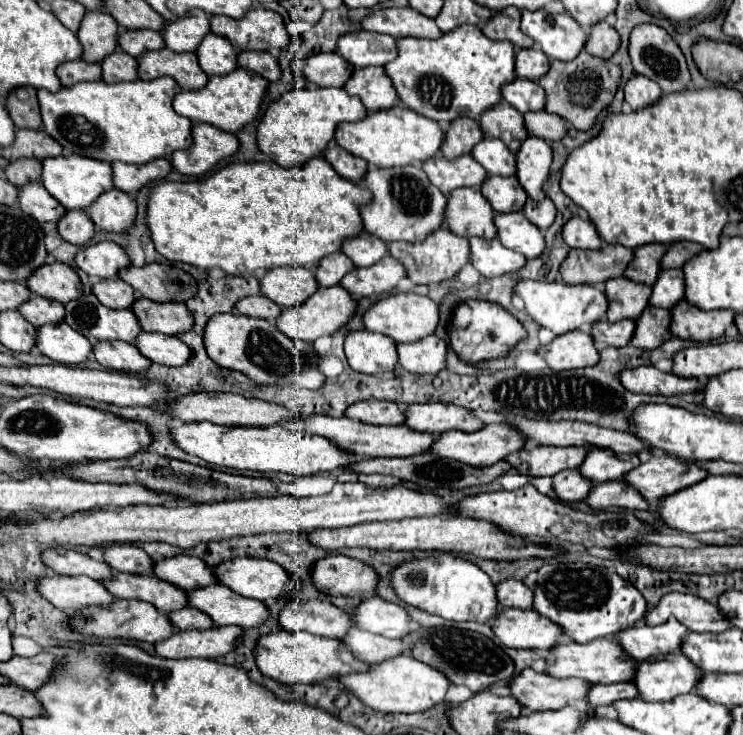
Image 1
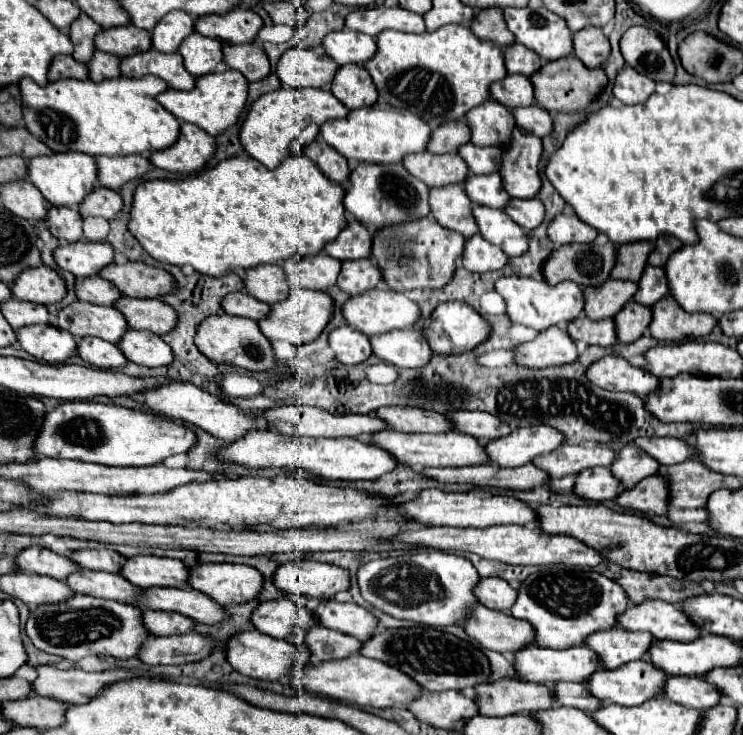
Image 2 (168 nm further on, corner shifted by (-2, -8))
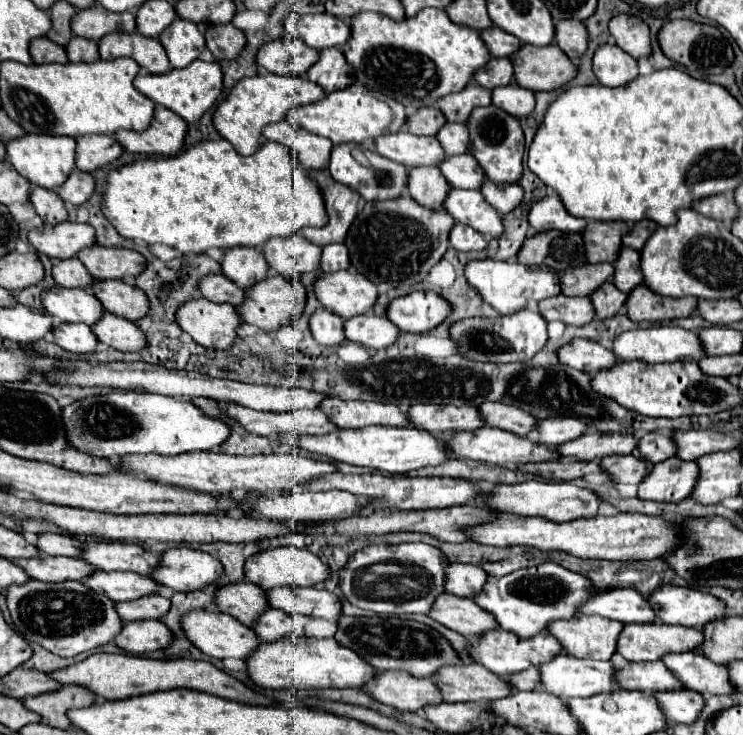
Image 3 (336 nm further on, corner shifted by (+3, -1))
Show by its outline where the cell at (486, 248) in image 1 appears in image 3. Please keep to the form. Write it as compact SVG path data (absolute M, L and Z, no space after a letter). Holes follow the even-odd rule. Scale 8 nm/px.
M454 225L450 231L450 245L456 251L482 251L486 249L488 241L468 225Z

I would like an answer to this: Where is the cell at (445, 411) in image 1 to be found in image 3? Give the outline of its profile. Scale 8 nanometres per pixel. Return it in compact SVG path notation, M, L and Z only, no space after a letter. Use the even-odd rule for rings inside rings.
M486 401L478 405L478 413L486 425L516 433L520 437L528 437L534 431L534 419L528 413L522 413L522 409L514 409L514 405Z

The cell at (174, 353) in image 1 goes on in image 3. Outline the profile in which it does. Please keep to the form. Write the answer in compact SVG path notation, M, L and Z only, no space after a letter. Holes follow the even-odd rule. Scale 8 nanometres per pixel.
M106 313L98 325L92 327L92 331L98 335L98 341L118 349L118 351L144 351L148 347L146 343L146 335L140 327L136 327L132 321L114 317L112 313Z

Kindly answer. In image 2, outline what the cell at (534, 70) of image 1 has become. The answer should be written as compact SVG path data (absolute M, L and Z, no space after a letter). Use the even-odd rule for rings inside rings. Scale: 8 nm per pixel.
M519 42L505 46L503 56L505 56L505 68L509 74L517 72L523 76L531 76L533 72L537 72L541 68L539 56L535 52L531 52L529 48L523 48L523 44L519 44Z

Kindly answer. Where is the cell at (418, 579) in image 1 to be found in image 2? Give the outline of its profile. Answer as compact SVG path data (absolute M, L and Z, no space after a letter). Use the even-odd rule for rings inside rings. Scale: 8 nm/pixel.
M423 548L417 554L405 552L399 556L371 560L357 570L361 596L369 604L393 618L425 626L449 626L461 622L477 602L473 596L477 582L479 574L467 558L433 548Z

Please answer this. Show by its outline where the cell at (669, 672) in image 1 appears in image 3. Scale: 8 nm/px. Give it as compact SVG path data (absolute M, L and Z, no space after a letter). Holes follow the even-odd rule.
M562 653L550 661L550 665L540 665L542 671L542 687L546 693L558 695L566 701L570 697L592 697L598 693L610 693L616 689L616 669L612 661L592 661L592 659L576 659L568 653Z

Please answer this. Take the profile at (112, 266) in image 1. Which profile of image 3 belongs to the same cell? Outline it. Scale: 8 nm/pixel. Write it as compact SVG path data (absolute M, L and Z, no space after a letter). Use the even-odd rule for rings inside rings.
M60 223L56 227L38 227L28 235L38 253L48 255L54 261L76 257L82 249L96 243L96 231L88 223Z

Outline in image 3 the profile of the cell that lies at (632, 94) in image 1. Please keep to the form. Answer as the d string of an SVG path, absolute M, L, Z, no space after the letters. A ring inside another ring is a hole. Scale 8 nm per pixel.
M602 45L594 53L594 73L598 81L606 87L622 87L634 81L638 73L638 63L614 45Z

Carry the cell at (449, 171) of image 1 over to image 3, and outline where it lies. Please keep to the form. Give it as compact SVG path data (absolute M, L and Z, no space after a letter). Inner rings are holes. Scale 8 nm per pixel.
M406 129L394 137L382 137L382 141L374 141L374 149L382 157L406 167L438 167L446 159L446 153L436 137L418 137Z

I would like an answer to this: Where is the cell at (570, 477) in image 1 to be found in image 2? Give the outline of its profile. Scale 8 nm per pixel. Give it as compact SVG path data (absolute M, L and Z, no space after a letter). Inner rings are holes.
M587 468L575 482L575 494L589 500L613 500L621 492L619 480L611 476L609 468Z

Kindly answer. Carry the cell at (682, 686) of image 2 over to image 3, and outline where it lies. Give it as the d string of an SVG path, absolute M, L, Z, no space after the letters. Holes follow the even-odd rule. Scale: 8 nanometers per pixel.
M654 661L654 663L626 663L622 667L622 689L658 693L684 689L684 685L670 669L666 669L662 661Z

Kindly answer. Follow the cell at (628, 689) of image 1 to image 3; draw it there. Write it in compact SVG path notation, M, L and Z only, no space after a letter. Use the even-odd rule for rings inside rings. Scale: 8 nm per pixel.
M530 667L530 669L522 671L522 673L514 673L514 677L510 677L508 681L512 683L512 687L514 687L516 691L534 691L534 689L538 689L540 683L542 683L538 667Z

